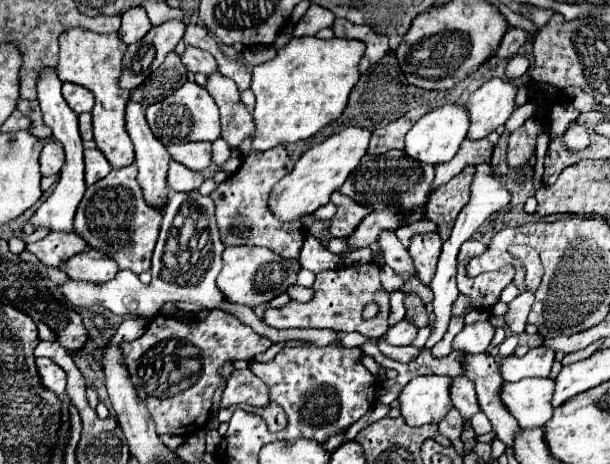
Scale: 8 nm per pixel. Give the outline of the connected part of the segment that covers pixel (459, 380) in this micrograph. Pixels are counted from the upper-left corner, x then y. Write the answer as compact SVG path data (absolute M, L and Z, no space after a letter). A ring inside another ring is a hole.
M453 377L449 395L453 397L453 407L463 415L463 419L471 419L479 411L475 387L467 377Z

